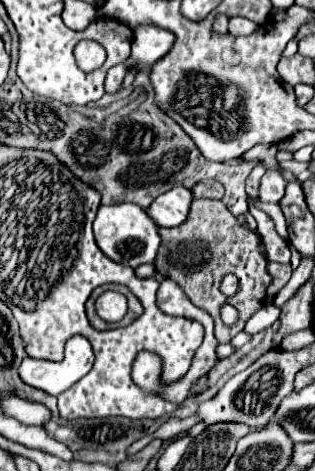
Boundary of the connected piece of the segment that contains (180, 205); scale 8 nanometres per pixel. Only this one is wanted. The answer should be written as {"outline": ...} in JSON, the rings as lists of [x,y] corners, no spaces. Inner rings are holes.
{"outline":[[[172,187],[168,193],[160,195],[148,209],[148,215],[158,227],[178,227],[186,221],[192,205],[192,191],[186,187]]]}

